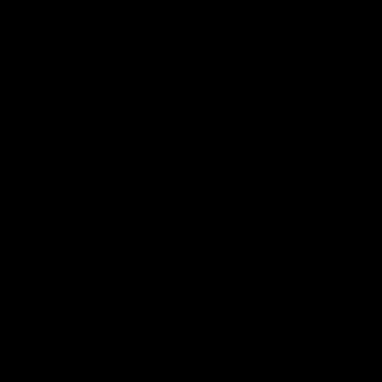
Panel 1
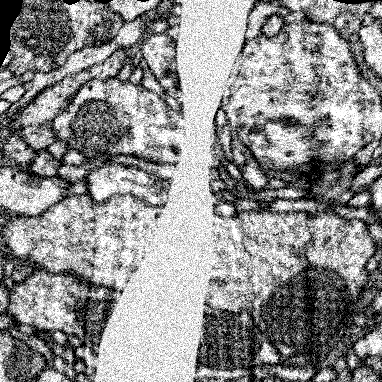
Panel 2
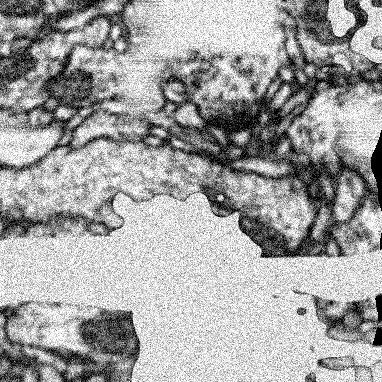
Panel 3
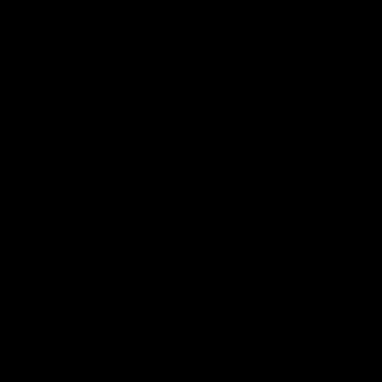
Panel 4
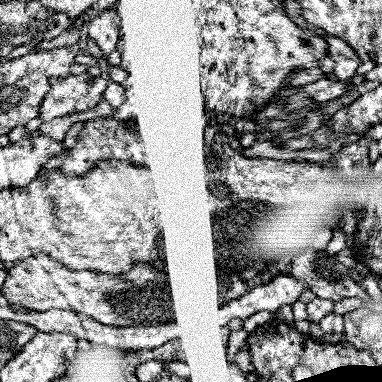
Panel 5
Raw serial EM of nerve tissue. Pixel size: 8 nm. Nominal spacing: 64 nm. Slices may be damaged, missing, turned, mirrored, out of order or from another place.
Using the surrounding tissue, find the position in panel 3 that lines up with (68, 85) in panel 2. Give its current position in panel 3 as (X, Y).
(48, 49)

